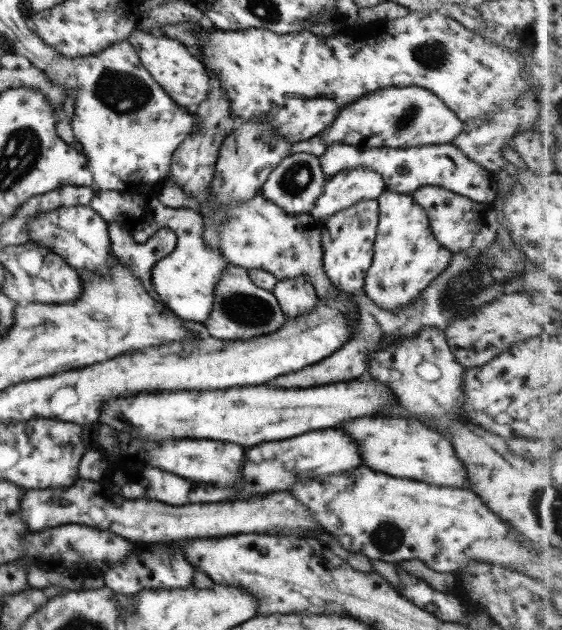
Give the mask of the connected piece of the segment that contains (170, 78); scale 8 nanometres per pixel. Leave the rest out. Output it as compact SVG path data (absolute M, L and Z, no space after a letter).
M137 29L125 41L137 52L141 65L149 72L154 82L157 82L177 105L192 109L207 97L209 91L208 72L186 46L179 44L176 40Z

